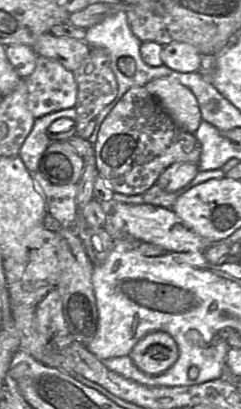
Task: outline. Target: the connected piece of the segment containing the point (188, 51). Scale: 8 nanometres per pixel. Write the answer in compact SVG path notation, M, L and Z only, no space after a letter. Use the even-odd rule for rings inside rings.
M173 41L163 46L161 50L163 65L182 73L198 71L202 56L199 51L189 43Z

